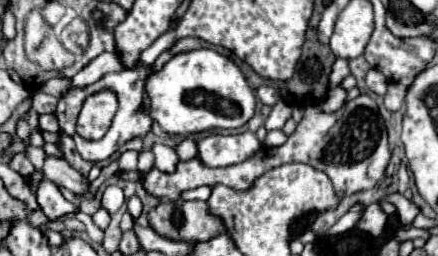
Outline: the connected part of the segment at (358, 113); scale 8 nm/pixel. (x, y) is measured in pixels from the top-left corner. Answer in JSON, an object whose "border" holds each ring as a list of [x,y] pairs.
{"border":[[[358,96],[354,100],[350,100],[348,104],[344,104],[338,112],[336,112],[336,120],[334,114],[322,114],[318,110],[318,106],[308,106],[306,114],[302,118],[302,122],[298,124],[296,132],[292,136],[288,136],[286,144],[278,146],[278,148],[262,148],[258,150],[252,158],[234,164],[234,166],[226,166],[226,168],[208,168],[204,166],[198,158],[192,158],[188,162],[178,162],[178,170],[174,170],[174,174],[162,174],[160,170],[148,170],[148,172],[116,172],[116,178],[122,180],[142,180],[146,192],[154,198],[164,198],[164,200],[178,200],[182,192],[190,190],[190,188],[198,188],[198,186],[216,186],[216,184],[224,184],[230,186],[234,190],[246,190],[250,188],[250,184],[264,172],[282,166],[286,162],[304,162],[310,164],[322,172],[326,172],[334,184],[334,192],[338,194],[338,198],[346,196],[346,194],[354,194],[360,190],[368,190],[374,188],[376,182],[382,178],[382,174],[386,172],[388,164],[390,164],[390,146],[388,146],[388,132],[384,126],[384,120],[378,112],[376,102],[370,96]]]}

